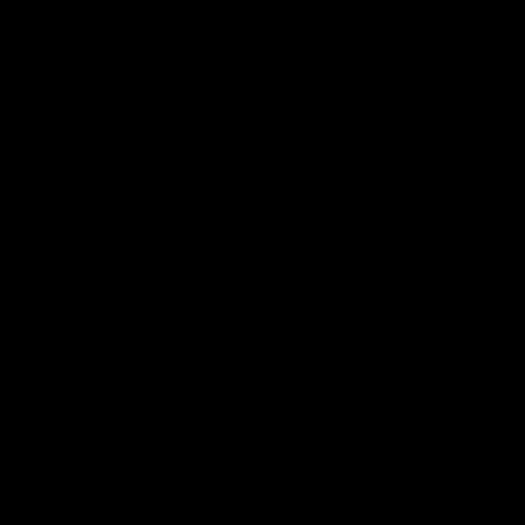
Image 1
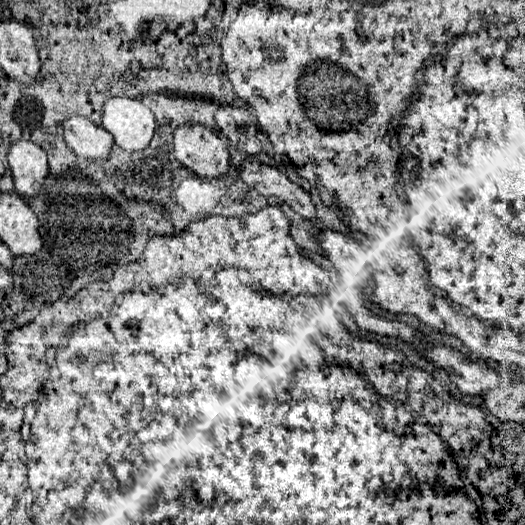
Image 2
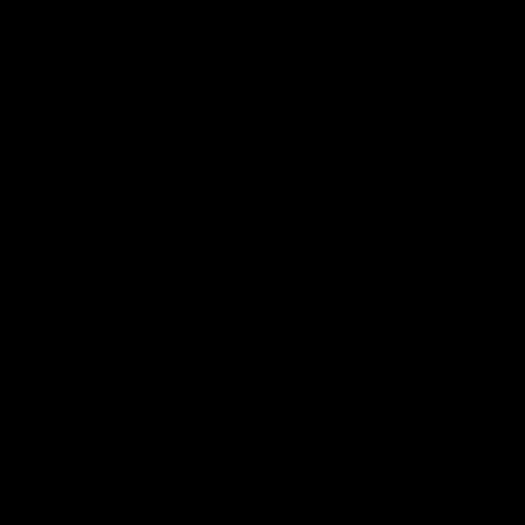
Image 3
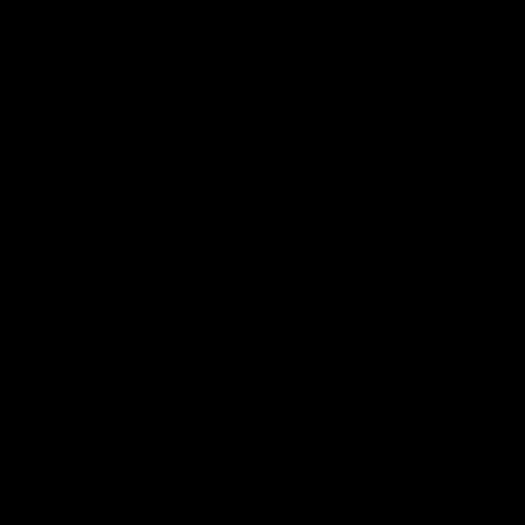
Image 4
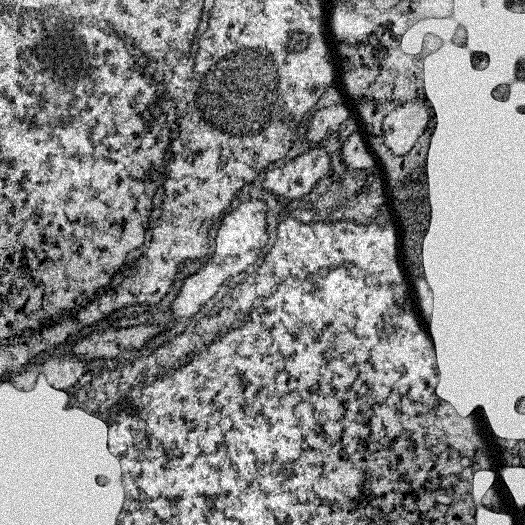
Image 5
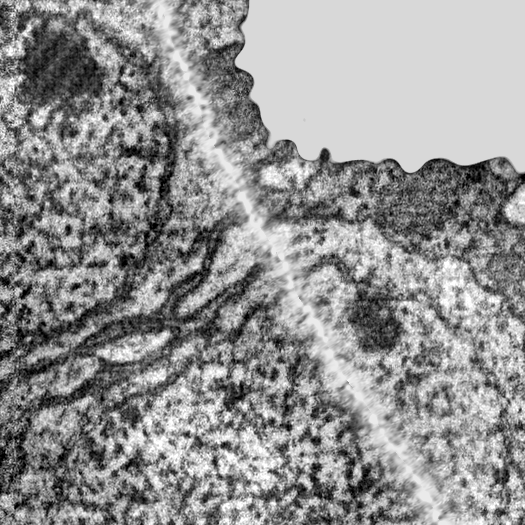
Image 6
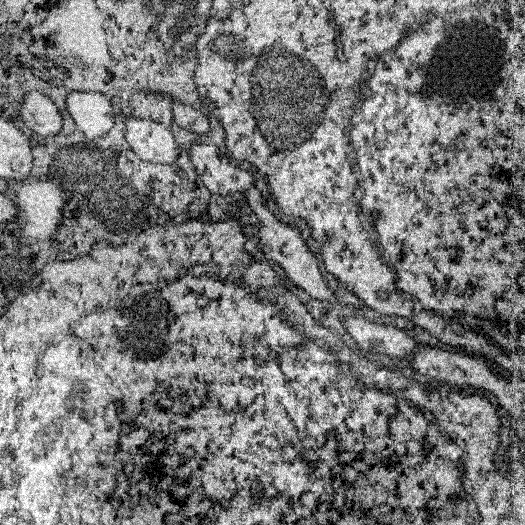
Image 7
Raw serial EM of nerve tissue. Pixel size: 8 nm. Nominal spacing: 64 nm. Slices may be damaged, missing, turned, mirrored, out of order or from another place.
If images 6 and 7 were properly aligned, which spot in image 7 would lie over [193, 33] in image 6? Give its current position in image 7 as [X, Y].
[325, 38]

